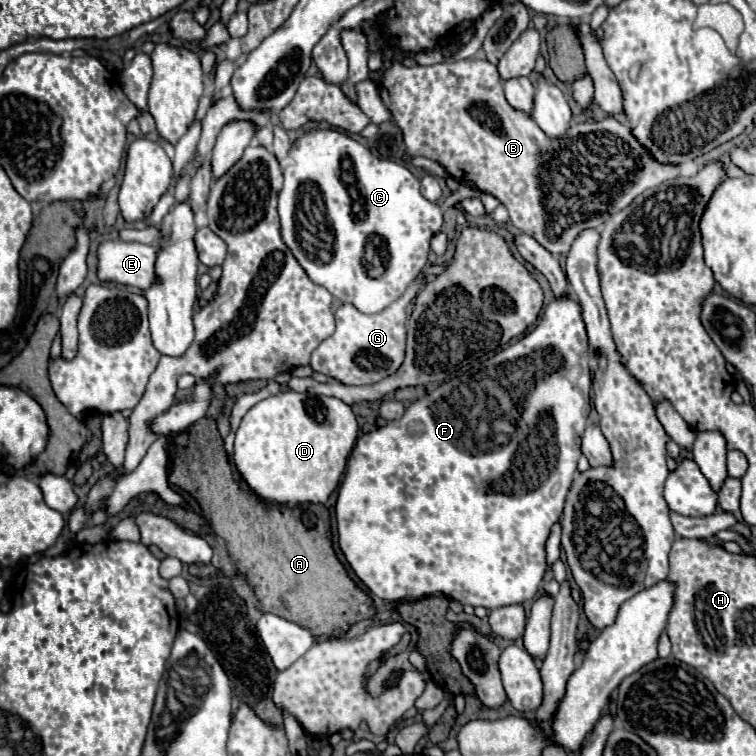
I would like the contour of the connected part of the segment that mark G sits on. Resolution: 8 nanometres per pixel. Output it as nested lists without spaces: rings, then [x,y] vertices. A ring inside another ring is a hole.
[[[408,297],[398,299],[396,303],[392,303],[390,307],[386,307],[384,311],[376,313],[376,315],[366,315],[360,313],[354,305],[342,305],[336,309],[336,331],[324,339],[312,353],[310,365],[314,371],[324,373],[328,377],[338,379],[344,385],[374,385],[378,381],[382,381],[384,377],[392,375],[398,371],[398,367],[404,361],[404,347],[406,347],[406,301]]]

